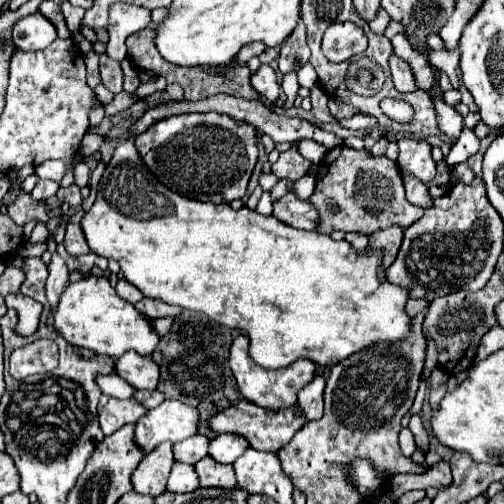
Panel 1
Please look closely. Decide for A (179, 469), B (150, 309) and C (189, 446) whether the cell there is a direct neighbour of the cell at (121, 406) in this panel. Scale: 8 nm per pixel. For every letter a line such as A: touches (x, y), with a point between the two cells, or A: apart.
A: apart
B: apart
C: apart

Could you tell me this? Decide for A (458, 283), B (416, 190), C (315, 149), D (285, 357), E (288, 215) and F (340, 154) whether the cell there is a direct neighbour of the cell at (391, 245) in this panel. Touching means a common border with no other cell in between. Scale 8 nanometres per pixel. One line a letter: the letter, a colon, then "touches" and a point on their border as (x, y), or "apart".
A: touches (398, 250)
B: apart
C: apart
D: touches (382, 256)
E: apart
F: touches (387, 227)

